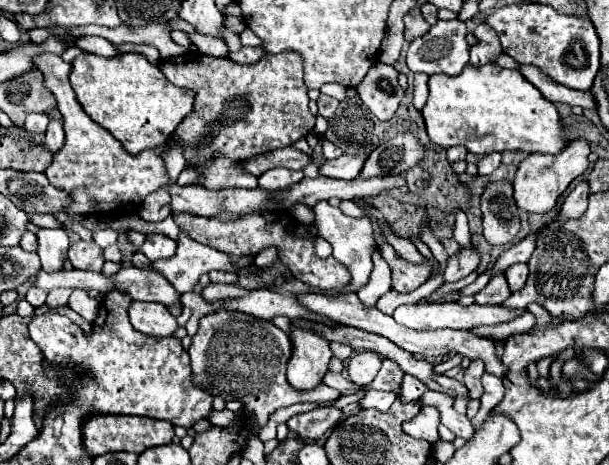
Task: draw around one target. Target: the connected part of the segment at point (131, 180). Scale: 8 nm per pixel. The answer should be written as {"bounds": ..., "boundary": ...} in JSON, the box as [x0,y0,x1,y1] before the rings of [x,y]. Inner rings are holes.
{"bounds":[35,53,167,215],"boundary":[[[45,53],[35,57],[35,67],[45,75],[45,85],[55,95],[59,113],[63,115],[65,145],[55,153],[53,163],[45,175],[55,187],[67,191],[73,197],[73,205],[67,209],[67,213],[97,215],[111,209],[139,207],[149,193],[167,183],[167,171],[157,151],[147,149],[131,155],[111,133],[87,117],[73,93],[73,87],[69,85],[71,63],[65,63],[59,55]]]}

